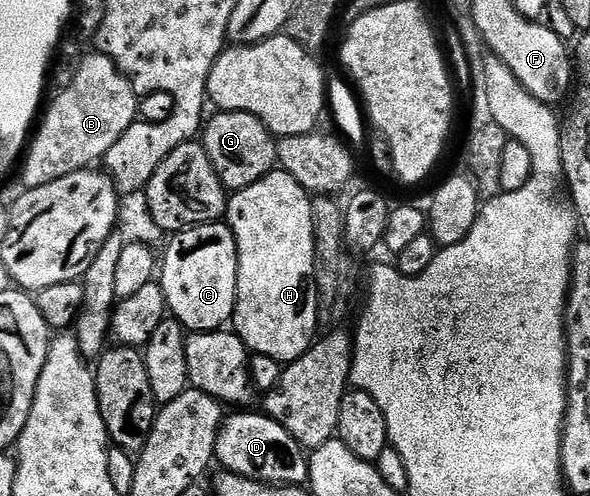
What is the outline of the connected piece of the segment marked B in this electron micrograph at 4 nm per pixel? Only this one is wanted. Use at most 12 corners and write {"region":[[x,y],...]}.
{"region":[[90,51],[20,165],[26,189],[101,162],[139,94]]}

